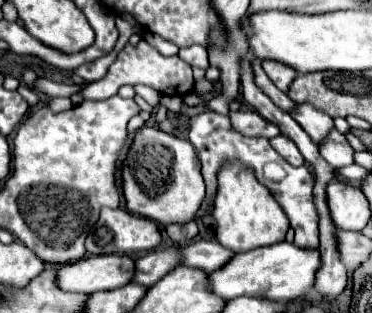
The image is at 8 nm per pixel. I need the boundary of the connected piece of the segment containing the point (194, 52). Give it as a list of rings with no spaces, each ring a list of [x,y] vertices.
[[[187,46],[187,48],[181,48],[179,50],[179,56],[187,62],[187,64],[191,64],[191,66],[197,66],[197,68],[207,68],[209,66],[209,60],[207,60],[207,50],[205,50],[205,46]]]

